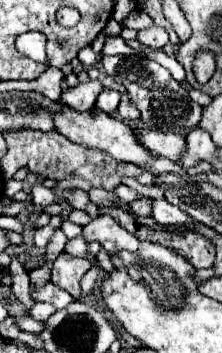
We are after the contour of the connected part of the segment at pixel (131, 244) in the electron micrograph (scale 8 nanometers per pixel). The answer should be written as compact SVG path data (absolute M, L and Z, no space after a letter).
M100 215L96 217L96 221L90 221L84 227L84 238L87 242L100 241L100 245L110 253L118 253L118 251L132 251L138 253L140 249L140 239L136 239L134 235L130 235L126 229L122 229L112 215Z

